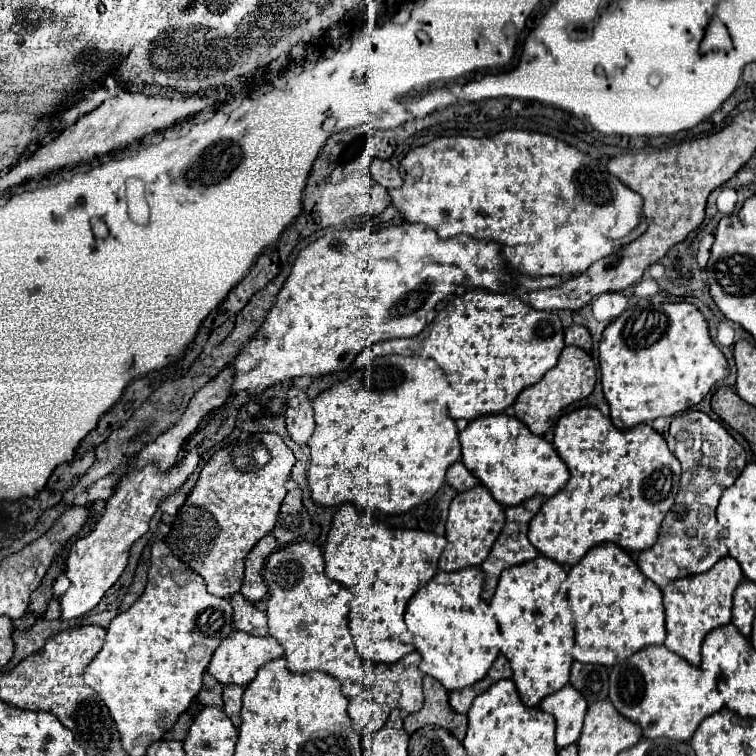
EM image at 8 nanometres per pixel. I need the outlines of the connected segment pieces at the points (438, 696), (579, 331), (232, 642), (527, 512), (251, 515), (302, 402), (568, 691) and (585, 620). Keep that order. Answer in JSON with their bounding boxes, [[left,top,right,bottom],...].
[[404,676,468,740],[566,326,592,352],[208,630,284,686],[482,504,538,600],[166,432,296,598],[284,386,314,446],[540,684,588,748],[564,542,664,666]]

